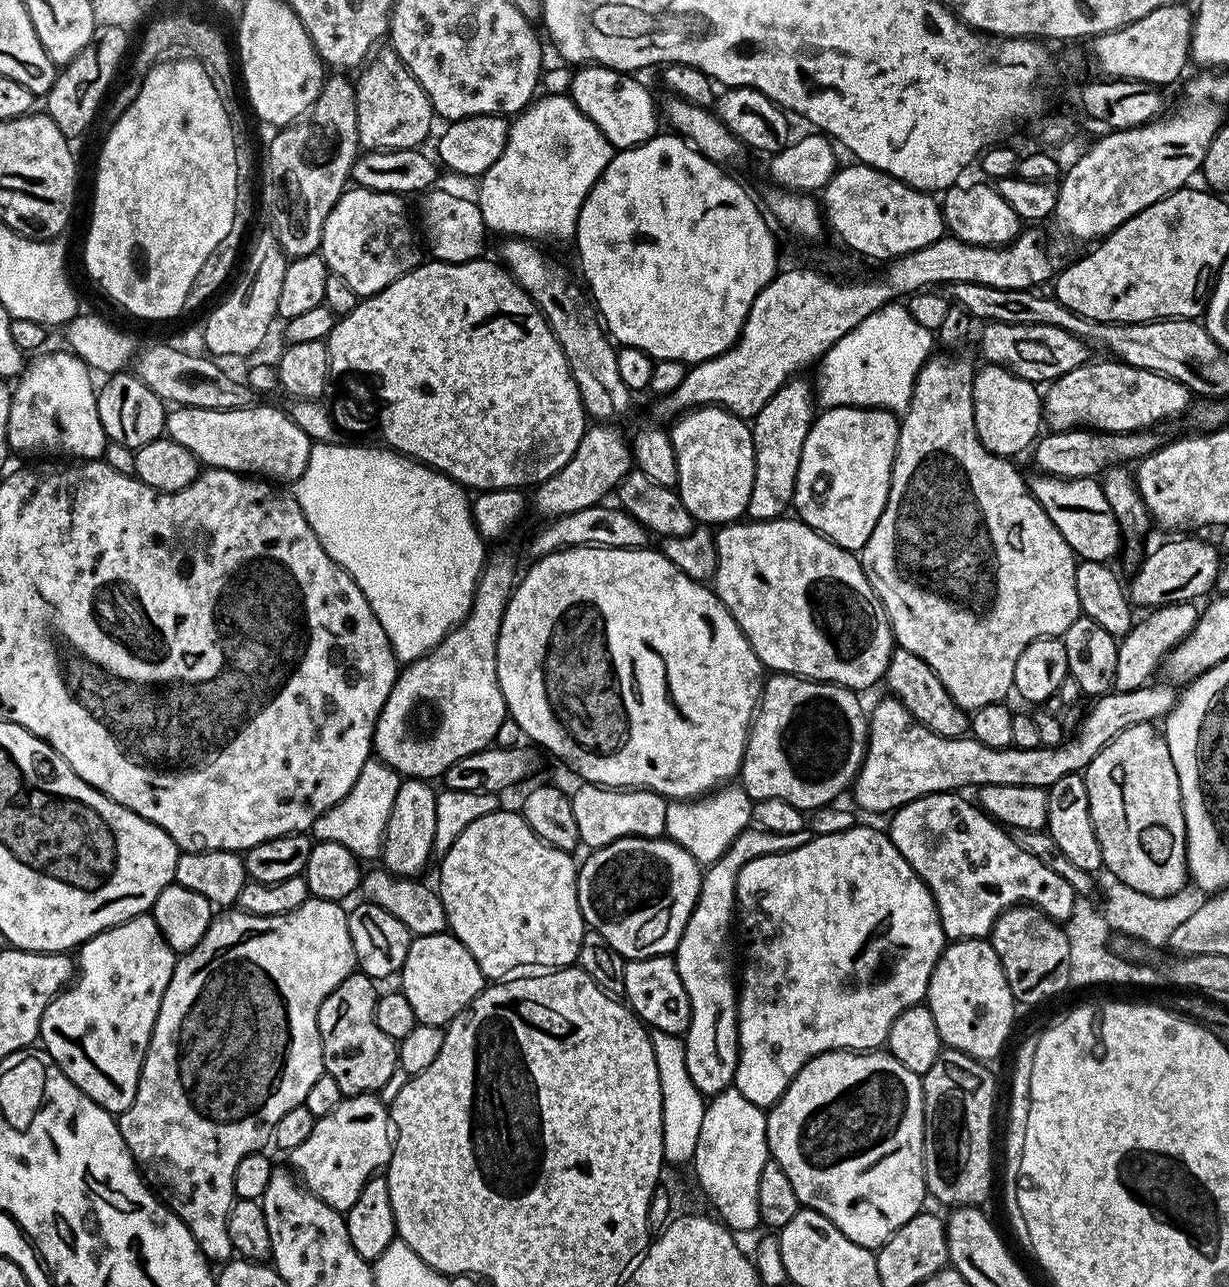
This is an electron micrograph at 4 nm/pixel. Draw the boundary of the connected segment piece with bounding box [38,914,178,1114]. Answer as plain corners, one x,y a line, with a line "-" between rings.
152,914
135,916
118,926
107,928
104,932
98,933
97,936
92,936
89,940
85,940
83,944
79,945
79,952
78,975
64,991
59,992
55,996
50,1002
50,1006
46,1006
46,1014
42,1014
38,1040
44,1051
50,1054
52,1061
66,1074
66,1078
70,1078
70,1082
74,1082
74,1086
78,1086
78,1090
82,1090
82,1094
89,1096
93,1102
98,1106
102,1106
108,1112
119,1114
126,1111
136,1097
138,1082
140,1081
140,1071
144,1065
144,1055
152,1037
154,1022
158,1018
158,1010
162,1006
162,994
166,994
166,986
170,986
170,974
174,974
174,966
176,965
178,956
177,953
173,952
170,945
167,944
167,938
163,936
162,930
158,928
158,922
155,921

